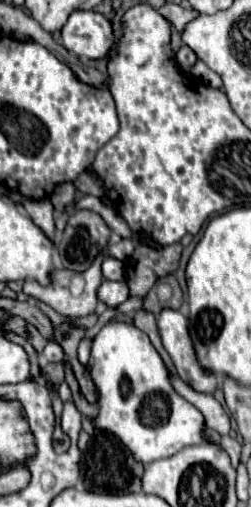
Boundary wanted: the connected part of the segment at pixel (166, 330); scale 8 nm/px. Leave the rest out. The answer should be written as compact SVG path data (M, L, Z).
M163 309L157 317L157 327L163 339L163 347L171 355L179 377L191 389L213 395L217 391L217 377L207 375L207 371L199 367L199 359L195 359L195 349L191 347L187 319L179 311Z

